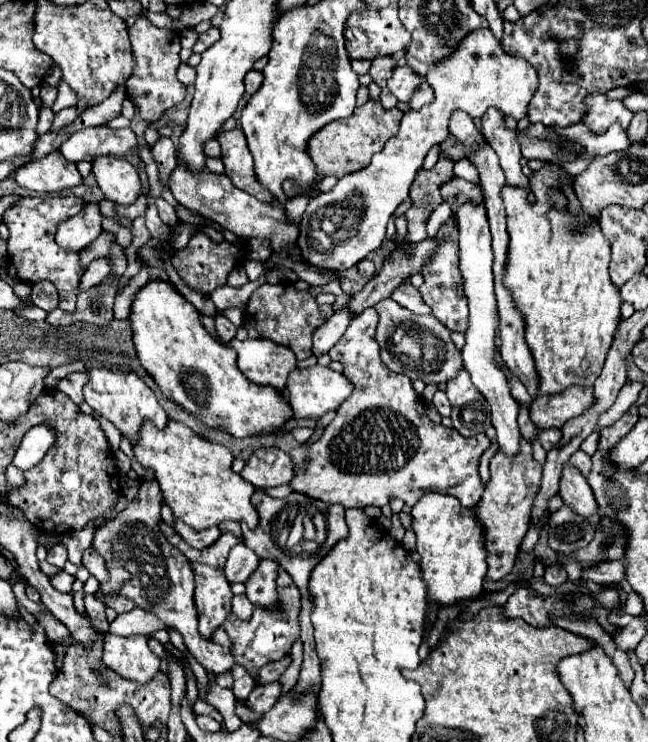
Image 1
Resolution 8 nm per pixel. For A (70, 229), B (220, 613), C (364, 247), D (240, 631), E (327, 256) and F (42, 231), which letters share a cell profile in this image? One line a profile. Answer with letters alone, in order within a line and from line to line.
A
B
C E
D
F

